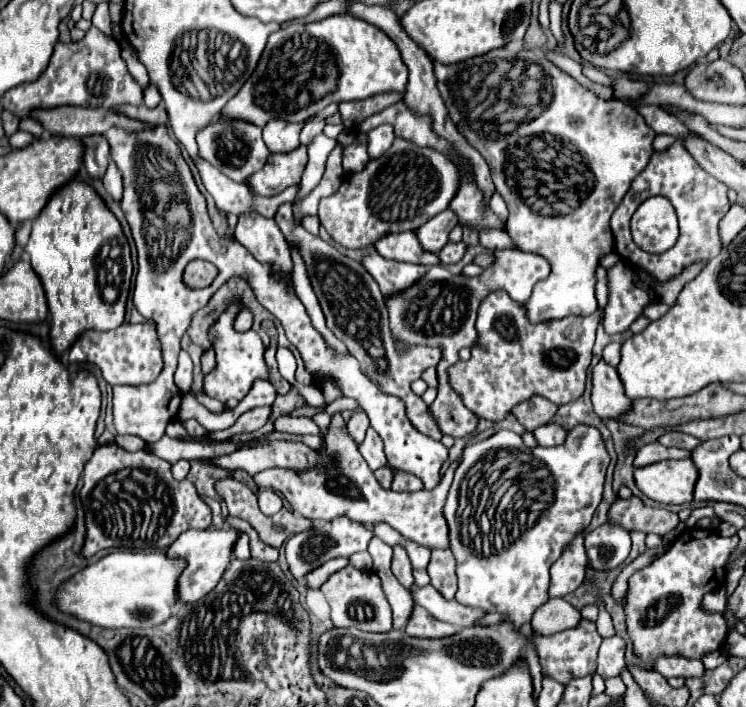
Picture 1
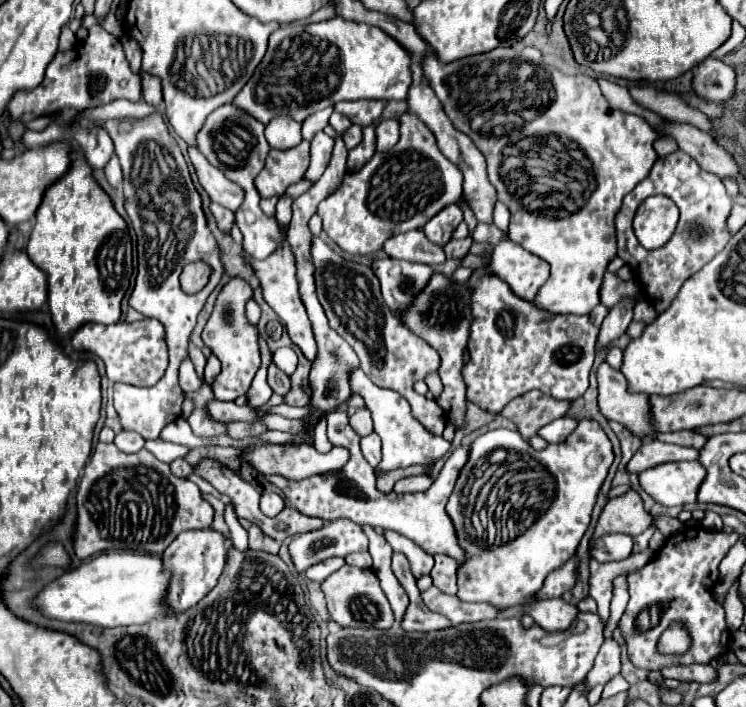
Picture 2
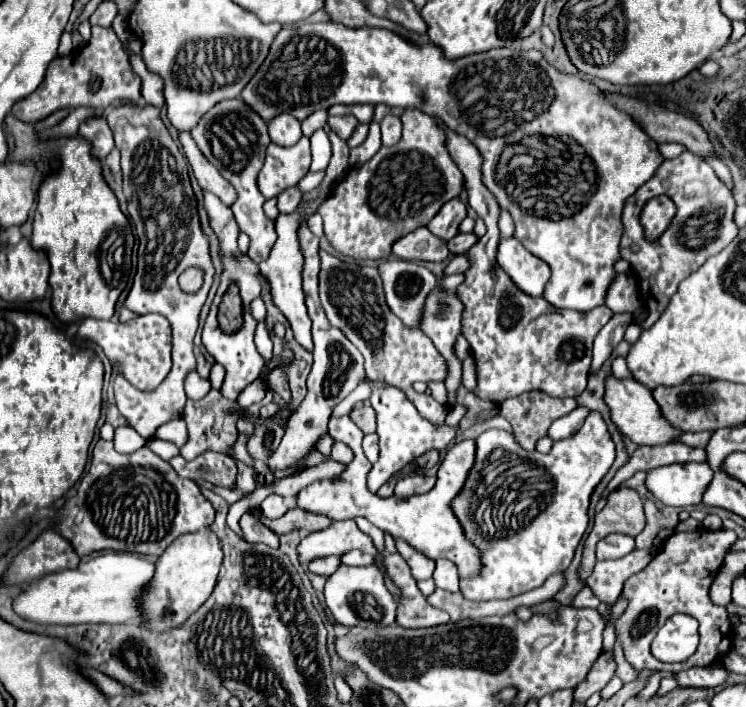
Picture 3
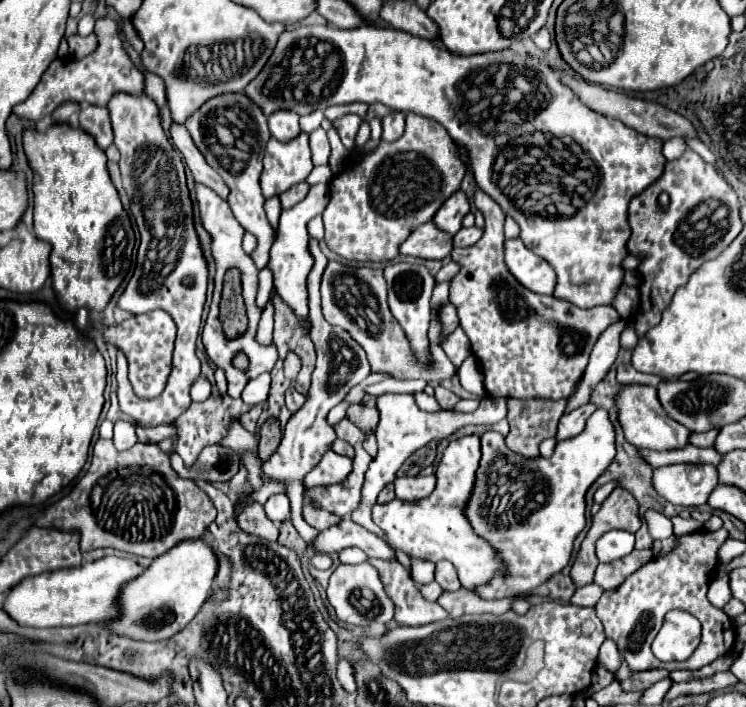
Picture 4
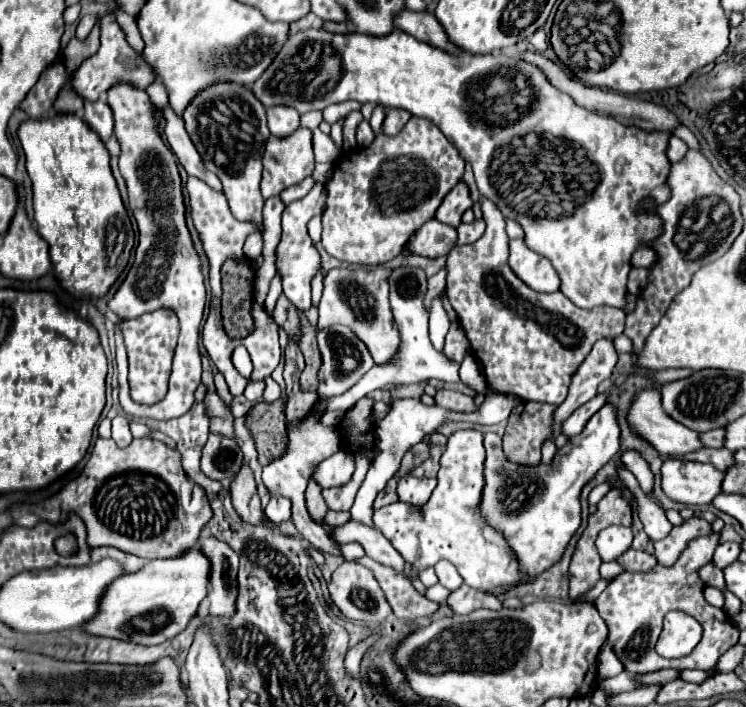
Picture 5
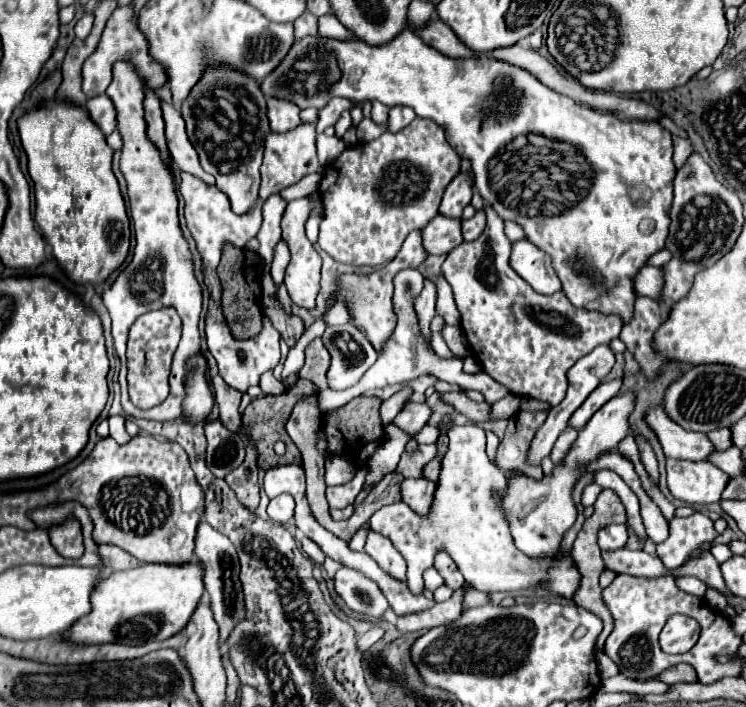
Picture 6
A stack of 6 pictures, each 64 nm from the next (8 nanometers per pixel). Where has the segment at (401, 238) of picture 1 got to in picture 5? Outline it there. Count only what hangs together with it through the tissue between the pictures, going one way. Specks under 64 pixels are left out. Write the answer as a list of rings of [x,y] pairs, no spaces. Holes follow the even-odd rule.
[[[436,218],[422,224],[416,234],[408,240],[406,250],[426,258],[446,256],[456,246],[456,230],[438,222]]]

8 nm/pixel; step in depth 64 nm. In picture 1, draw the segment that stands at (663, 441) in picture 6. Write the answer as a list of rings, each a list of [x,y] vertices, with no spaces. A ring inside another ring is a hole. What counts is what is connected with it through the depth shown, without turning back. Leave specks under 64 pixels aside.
[[[600,360],[592,368],[592,406],[594,412],[606,420],[606,418],[616,418],[622,416],[630,408],[632,400],[624,396],[624,386],[620,384],[618,372]]]

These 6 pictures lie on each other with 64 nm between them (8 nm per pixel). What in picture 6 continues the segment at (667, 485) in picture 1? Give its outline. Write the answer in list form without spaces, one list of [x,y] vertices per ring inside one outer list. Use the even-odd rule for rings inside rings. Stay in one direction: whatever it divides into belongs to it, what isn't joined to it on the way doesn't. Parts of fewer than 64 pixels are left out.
[[[666,460],[666,482],[668,490],[676,500],[686,504],[712,504],[720,500],[730,476],[720,472],[710,462],[688,462],[688,460]]]

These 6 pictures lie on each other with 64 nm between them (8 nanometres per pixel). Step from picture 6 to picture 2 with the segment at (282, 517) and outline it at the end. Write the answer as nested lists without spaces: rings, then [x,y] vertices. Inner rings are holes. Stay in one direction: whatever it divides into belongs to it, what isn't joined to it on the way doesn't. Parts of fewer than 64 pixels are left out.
[[[270,490],[262,492],[262,496],[260,496],[260,510],[262,510],[266,516],[276,516],[282,508],[284,508],[284,500],[282,500],[280,494],[270,492]]]

